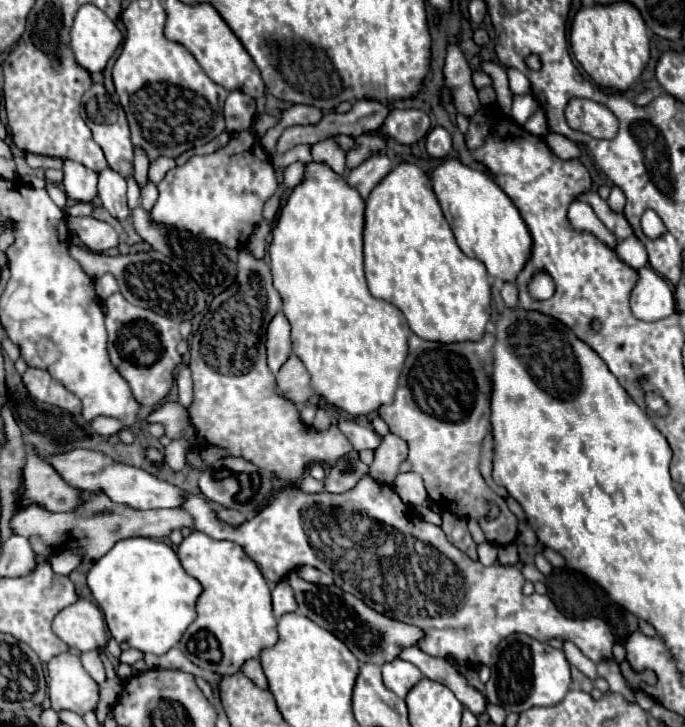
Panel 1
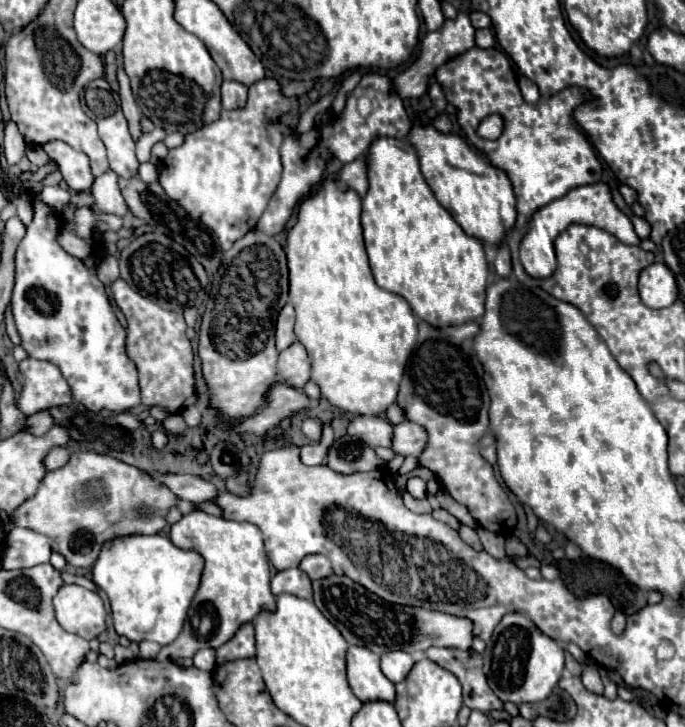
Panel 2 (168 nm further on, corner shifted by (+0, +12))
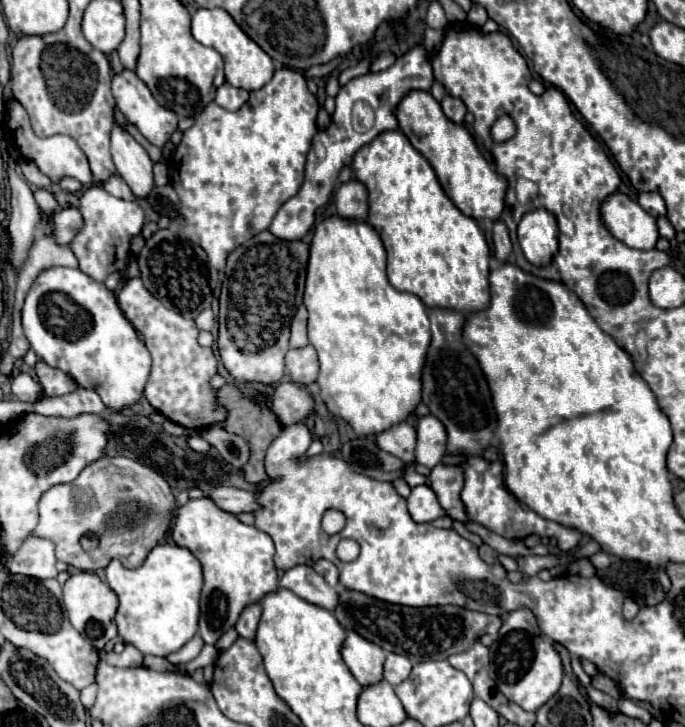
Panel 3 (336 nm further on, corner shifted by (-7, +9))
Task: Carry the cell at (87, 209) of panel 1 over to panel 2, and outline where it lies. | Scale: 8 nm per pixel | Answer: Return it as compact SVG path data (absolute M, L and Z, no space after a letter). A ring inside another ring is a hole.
M47 186L47 188L43 188L43 192L41 192L43 204L51 206L51 208L57 210L57 212L61 212L61 208L69 204L69 198L71 198L69 190L65 190L65 188L61 188L61 186L55 186L55 188L53 188L53 186Z

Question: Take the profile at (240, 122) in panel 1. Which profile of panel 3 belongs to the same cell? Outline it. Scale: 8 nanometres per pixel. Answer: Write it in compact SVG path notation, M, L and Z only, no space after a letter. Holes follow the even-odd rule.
M224 83L216 91L216 103L228 111L238 111L248 101L248 91L232 87L230 83Z

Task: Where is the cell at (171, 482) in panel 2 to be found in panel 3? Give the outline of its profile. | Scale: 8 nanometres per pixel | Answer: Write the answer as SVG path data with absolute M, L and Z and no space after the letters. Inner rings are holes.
M218 485L214 487L208 497L222 509L228 513L242 513L242 511L256 511L256 497L250 491L242 491L242 489L234 489L234 487L224 487Z

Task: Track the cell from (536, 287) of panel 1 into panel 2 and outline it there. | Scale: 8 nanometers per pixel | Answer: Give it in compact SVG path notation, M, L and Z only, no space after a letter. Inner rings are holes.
M605 182L579 186L579 188L571 190L569 194L565 194L563 198L541 206L531 216L531 220L527 224L527 232L521 238L521 246L519 246L521 264L523 264L523 268L525 268L525 272L529 276L533 276L533 278L549 278L553 274L557 264L555 264L555 250L551 250L551 244L573 222L587 224L587 226L597 226L601 230L607 230L609 234L613 234L617 240L621 240L627 246L639 246L641 244L641 238L635 234L629 216L615 206L615 202L611 198L611 188Z

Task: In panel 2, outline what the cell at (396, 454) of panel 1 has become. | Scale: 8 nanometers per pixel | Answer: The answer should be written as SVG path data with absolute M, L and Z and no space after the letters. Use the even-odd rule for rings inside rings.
M401 422L395 426L393 434L393 450L401 456L415 456L419 458L427 444L427 432L415 422Z

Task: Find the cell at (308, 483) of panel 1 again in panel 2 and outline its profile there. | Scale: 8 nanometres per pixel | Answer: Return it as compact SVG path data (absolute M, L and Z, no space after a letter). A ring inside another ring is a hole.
M309 444L301 448L301 462L307 466L315 466L315 464L323 464L327 456L327 448L321 444Z

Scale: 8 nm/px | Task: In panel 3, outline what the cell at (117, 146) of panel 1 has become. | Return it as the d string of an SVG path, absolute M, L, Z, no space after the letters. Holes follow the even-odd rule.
M118 123L112 127L112 139L110 139L110 151L116 165L118 175L130 185L132 193L136 197L148 195L152 191L152 161L146 153L146 149Z

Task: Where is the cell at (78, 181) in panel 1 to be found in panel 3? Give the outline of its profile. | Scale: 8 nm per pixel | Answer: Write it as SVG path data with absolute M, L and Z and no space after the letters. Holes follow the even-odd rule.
M10 101L8 105L8 113L6 113L6 125L10 129L10 137L12 137L12 143L14 147L20 151L20 155L28 161L34 161L42 173L46 173L54 183L58 183L60 177L68 175L68 177L74 177L78 179L84 187L90 187L94 181L92 181L92 171L90 171L90 165L88 165L88 159L86 155L82 153L82 149L78 147L78 143L68 137L68 135L52 135L52 137L38 137L32 127L30 127L30 121L28 121L28 113L24 111L24 107L18 103L18 101Z

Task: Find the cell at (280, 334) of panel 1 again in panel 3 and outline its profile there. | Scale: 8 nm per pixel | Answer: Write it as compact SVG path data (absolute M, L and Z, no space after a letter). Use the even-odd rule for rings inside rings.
M300 305L294 319L292 319L292 327L290 327L290 347L298 349L298 347L306 347L308 345L308 337L306 337L306 307Z

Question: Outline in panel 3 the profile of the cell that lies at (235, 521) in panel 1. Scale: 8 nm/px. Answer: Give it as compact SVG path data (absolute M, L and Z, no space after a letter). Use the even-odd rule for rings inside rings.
M224 385L218 393L216 393L216 401L218 401L218 405L220 407L224 407L226 409L226 419L220 423L228 433L234 433L234 435L240 435L248 445L250 445L250 461L246 463L246 467L242 469L244 471L244 479L248 481L248 483L254 483L254 485L258 485L258 483L264 483L266 481L266 475L262 475L262 461L264 461L264 453L266 453L266 449L268 449L268 445L272 443L272 439L280 433L280 423L278 423L278 419L276 419L276 415L270 411L270 409L266 409L266 403L264 403L264 399L260 399L260 397L256 397L256 401L250 401L250 399L246 399L246 397L242 397L242 393L236 389L236 387L232 387L232 385Z

